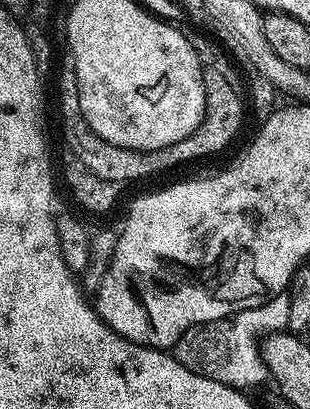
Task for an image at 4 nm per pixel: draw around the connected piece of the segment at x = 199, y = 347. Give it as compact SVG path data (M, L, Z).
M283 294L272 298L263 307L249 308L243 312L235 312L233 316L225 316L207 324L197 324L178 339L172 354L184 366L188 366L188 370L204 378L212 378L212 382L224 382L224 386L251 390L250 388L267 383L268 380L260 341L265 334L281 332L286 328L289 309L290 297Z

